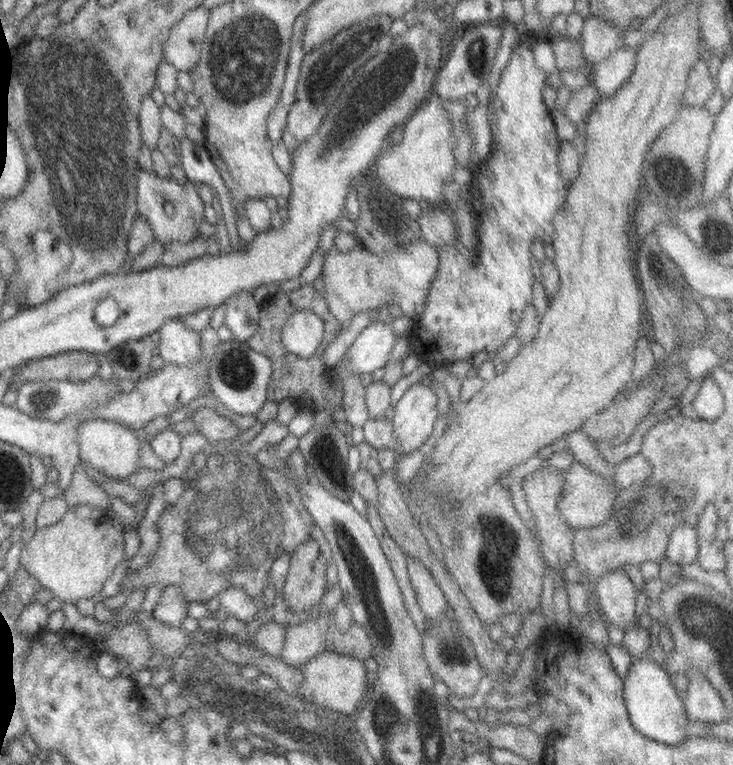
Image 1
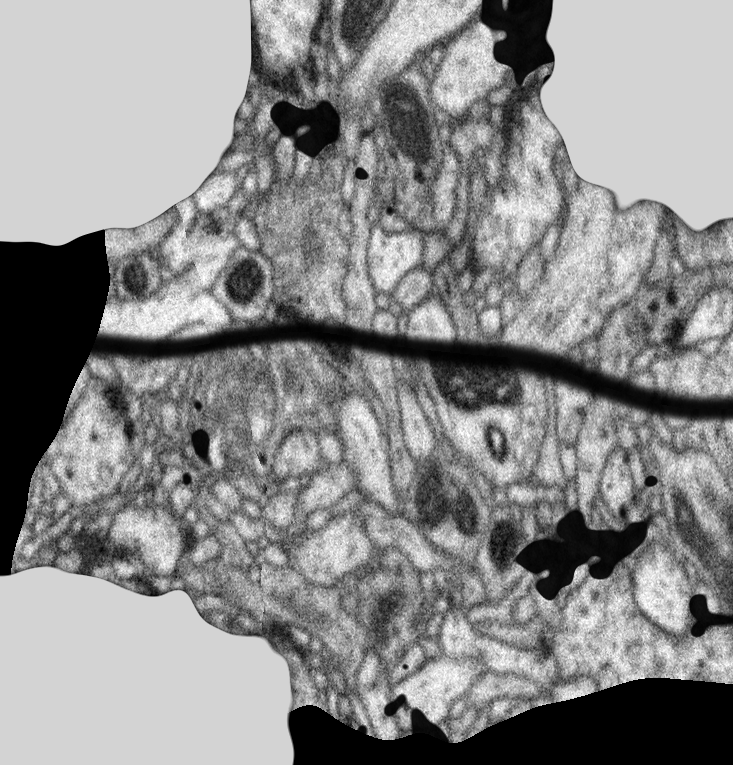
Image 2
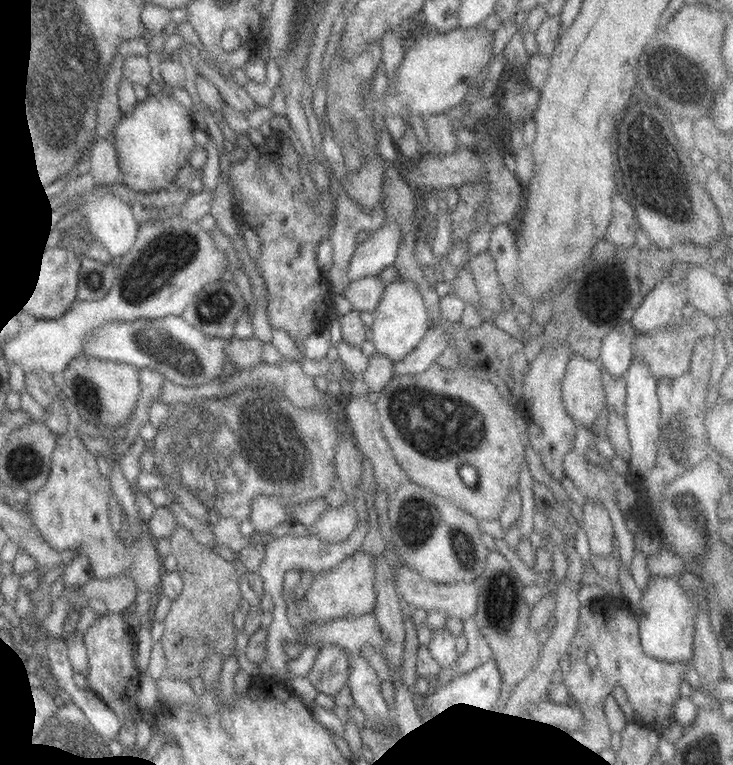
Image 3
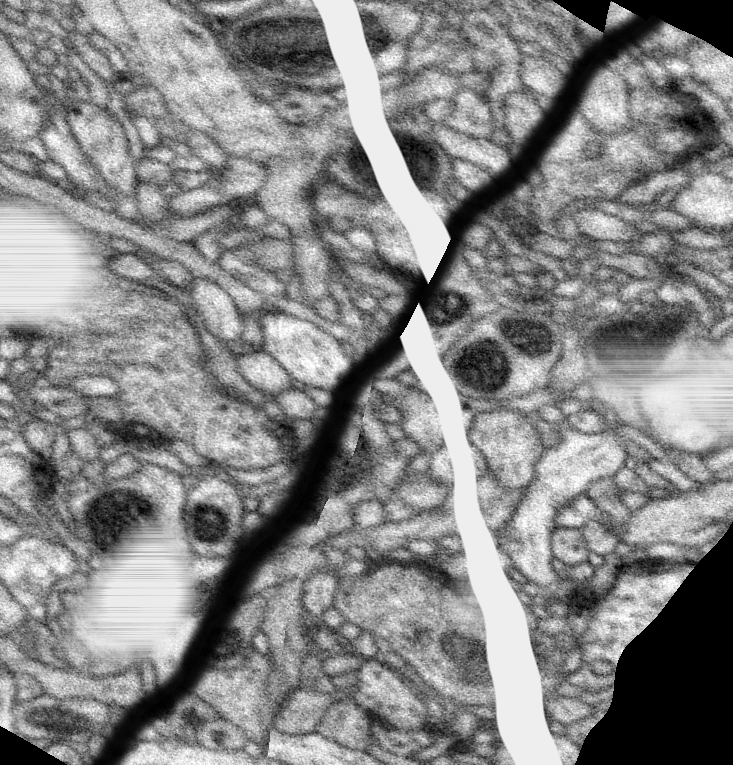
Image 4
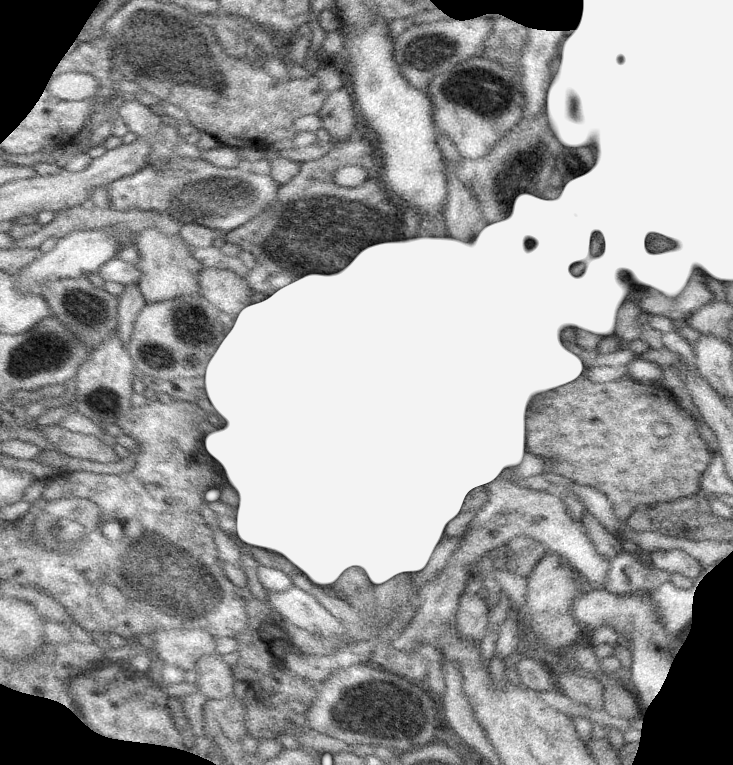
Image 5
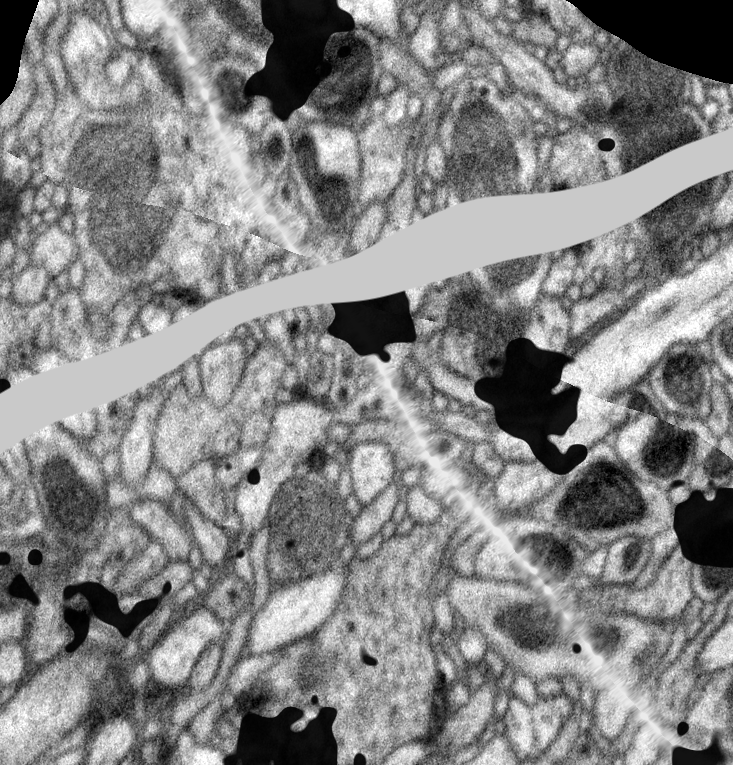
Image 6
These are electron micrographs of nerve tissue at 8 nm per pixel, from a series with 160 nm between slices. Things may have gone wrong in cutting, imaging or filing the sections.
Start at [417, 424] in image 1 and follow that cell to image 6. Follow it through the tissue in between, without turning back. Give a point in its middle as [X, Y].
[373, 469]

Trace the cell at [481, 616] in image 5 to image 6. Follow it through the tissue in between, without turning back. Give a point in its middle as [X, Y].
[176, 575]

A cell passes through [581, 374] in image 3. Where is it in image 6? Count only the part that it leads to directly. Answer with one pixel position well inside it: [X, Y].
[222, 367]

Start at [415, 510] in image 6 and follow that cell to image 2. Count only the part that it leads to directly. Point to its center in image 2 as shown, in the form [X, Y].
[417, 284]

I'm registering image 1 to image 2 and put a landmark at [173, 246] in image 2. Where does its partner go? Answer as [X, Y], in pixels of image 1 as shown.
[163, 320]

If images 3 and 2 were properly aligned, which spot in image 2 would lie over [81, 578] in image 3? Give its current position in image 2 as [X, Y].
[98, 536]

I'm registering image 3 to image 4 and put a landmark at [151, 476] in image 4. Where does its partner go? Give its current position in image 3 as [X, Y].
[227, 249]

